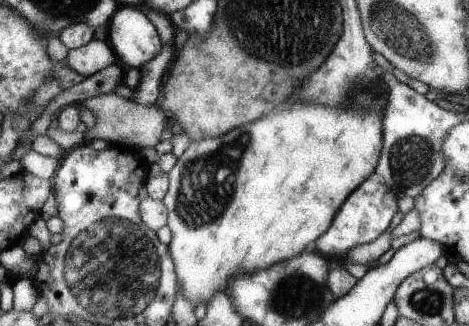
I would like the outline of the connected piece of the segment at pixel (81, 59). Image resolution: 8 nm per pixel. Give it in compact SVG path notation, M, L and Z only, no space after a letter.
M97 38L80 48L70 50L68 59L71 67L86 78L111 64L118 63L116 52L107 40Z

